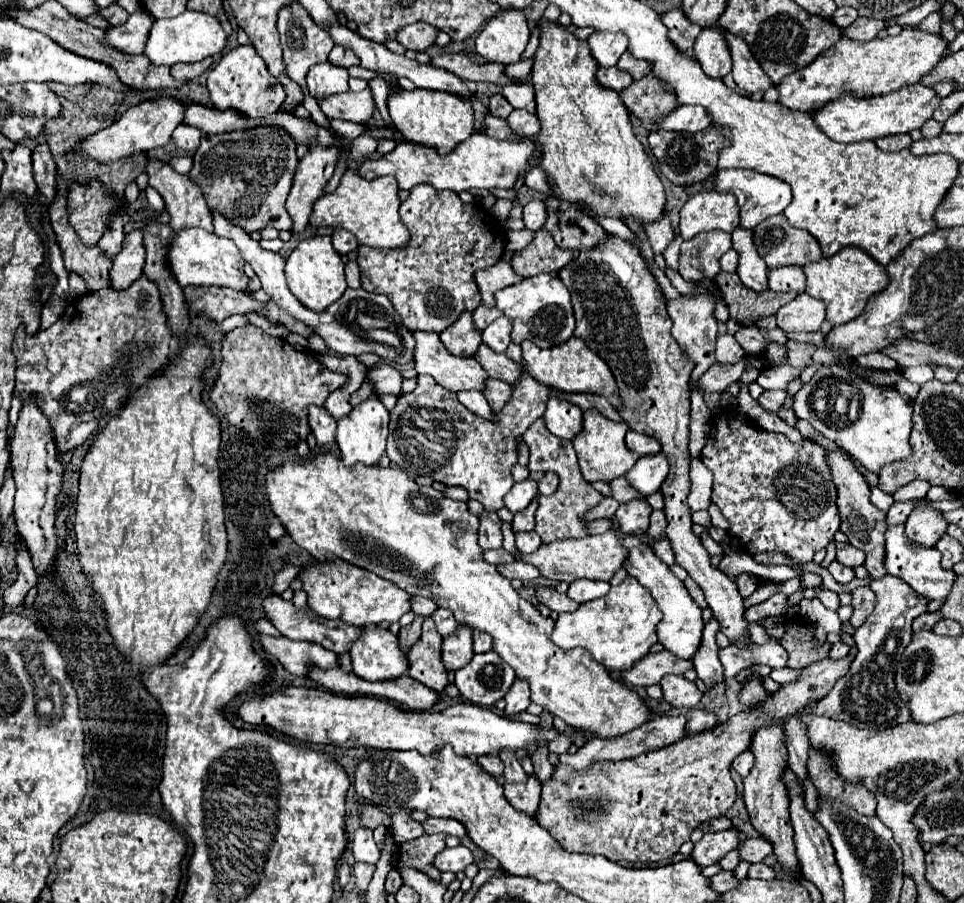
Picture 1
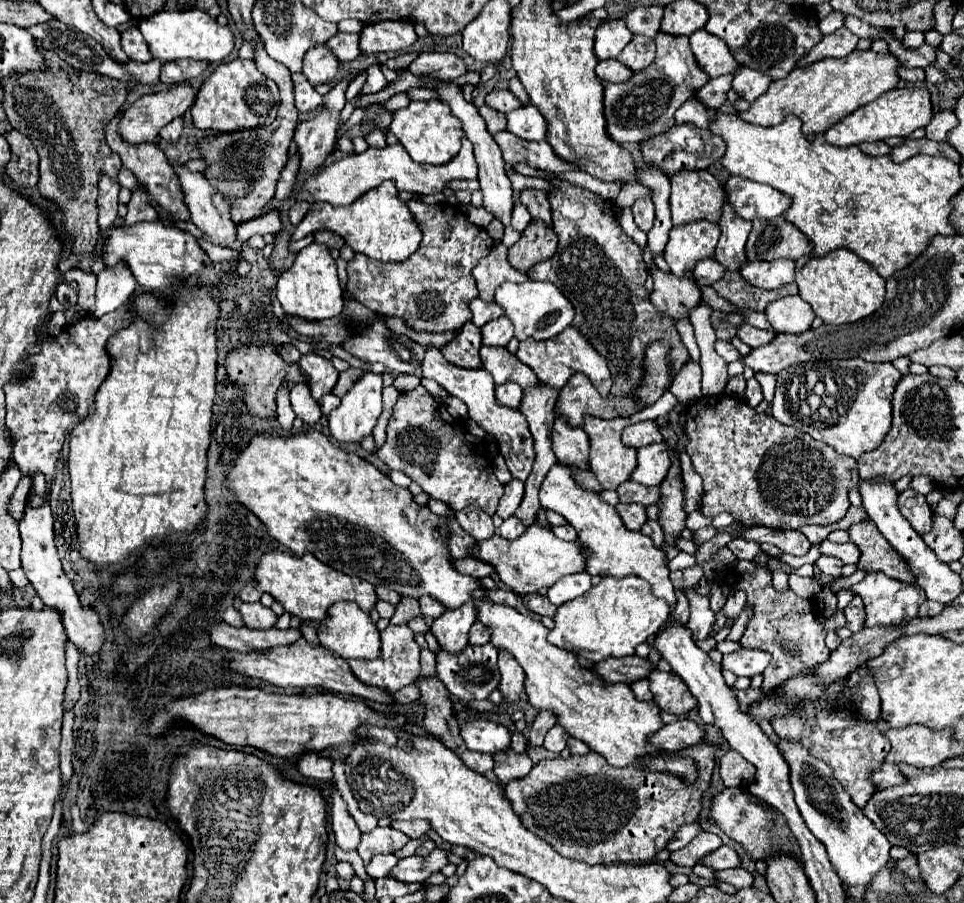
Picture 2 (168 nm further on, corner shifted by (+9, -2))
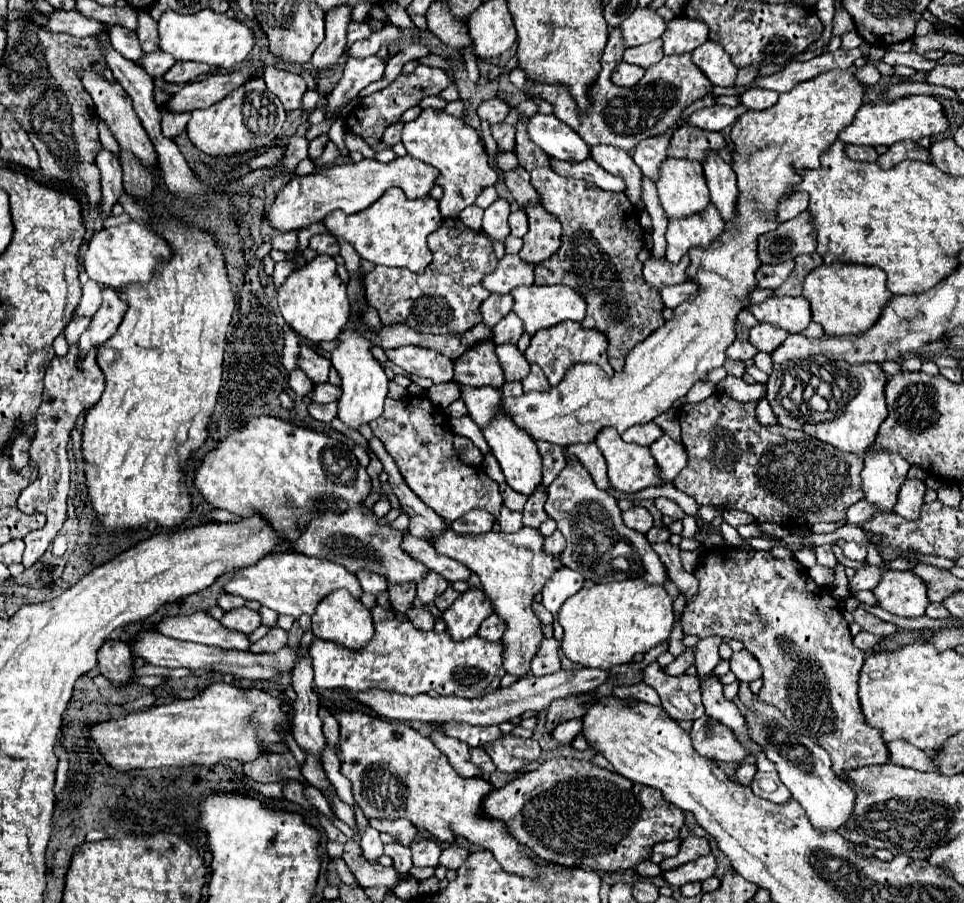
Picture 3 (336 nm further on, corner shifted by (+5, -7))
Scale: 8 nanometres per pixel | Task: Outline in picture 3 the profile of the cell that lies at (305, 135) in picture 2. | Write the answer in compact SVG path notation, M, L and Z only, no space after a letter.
M370 56L370 58L364 58L364 60L348 58L342 80L336 84L336 88L328 96L324 120L336 120L338 110L342 106L346 106L356 94L360 94L362 88L380 80L382 74L384 74L384 62L376 56Z

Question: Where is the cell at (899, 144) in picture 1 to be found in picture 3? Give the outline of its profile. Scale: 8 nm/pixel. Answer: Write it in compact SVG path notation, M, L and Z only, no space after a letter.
M848 144L846 146L846 154L854 160L866 160L866 162L876 162L878 160L878 152L876 148L870 148L870 146L852 146Z

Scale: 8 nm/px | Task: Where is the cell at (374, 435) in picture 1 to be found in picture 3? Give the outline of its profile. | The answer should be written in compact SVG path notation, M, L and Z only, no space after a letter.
M346 330L340 334L340 346L332 352L332 364L342 378L342 396L338 400L338 418L348 426L358 430L364 424L370 424L384 410L384 400L388 394L388 378L382 366L370 354L370 340L366 340L358 330Z

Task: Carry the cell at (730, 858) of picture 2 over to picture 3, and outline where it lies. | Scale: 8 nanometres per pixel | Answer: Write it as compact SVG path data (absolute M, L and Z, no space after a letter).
M706 854L694 862L688 862L688 864L682 864L678 866L676 870L670 870L670 872L664 872L664 880L672 886L684 886L686 882L694 882L694 880L706 880L710 876L714 876L718 864L716 864L716 856L714 854Z

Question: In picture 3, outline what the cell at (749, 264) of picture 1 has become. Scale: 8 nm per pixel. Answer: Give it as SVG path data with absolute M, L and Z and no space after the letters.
M712 152L710 158L704 162L704 176L710 188L712 204L718 208L726 224L732 222L736 218L736 206L738 206L738 186L732 166Z

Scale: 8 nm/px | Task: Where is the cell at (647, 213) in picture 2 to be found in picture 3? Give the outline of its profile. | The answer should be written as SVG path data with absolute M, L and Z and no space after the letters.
M594 146L592 148L592 158L604 170L608 170L612 174L620 174L624 178L624 182L626 182L624 194L630 198L630 202L634 202L634 206L638 210L644 210L644 202L642 202L642 172L634 164L630 154L618 150L618 148L610 148L610 146Z

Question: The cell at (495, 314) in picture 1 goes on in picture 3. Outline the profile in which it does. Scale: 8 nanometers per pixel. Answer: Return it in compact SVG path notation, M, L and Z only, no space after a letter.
M490 294L482 306L480 306L480 312L482 312L482 320L488 328L496 326L500 322L502 316L510 314L512 312L512 296L510 294Z

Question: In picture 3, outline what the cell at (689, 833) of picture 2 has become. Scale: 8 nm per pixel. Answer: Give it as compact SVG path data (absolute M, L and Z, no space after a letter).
M680 838L676 840L670 840L670 842L660 842L658 846L654 846L654 852L652 852L652 862L660 864L664 858L670 858L674 856L678 850L680 850Z

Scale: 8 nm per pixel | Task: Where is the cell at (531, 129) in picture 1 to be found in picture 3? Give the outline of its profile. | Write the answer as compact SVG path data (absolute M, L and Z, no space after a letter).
M534 114L528 118L526 132L538 148L558 160L580 162L590 156L590 146L554 114Z

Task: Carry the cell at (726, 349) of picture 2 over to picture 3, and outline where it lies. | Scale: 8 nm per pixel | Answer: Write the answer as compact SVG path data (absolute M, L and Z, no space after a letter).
M734 340L734 344L730 344L730 348L726 350L726 360L748 360L754 358L758 350L748 342L748 340Z

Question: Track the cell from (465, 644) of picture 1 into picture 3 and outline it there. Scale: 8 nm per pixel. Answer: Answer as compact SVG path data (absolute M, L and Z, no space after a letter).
M470 588L464 592L446 612L442 612L442 620L452 640L466 640L478 632L478 626L492 614L492 604L488 602L482 590Z

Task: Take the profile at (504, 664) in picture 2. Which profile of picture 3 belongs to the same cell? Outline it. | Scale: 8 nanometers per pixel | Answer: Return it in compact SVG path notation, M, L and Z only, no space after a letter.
M528 526L514 534L490 532L482 536L458 536L454 534L454 530L448 530L446 534L436 536L432 540L440 554L458 560L464 566L470 566L470 570L478 574L484 592L494 606L494 614L498 614L506 622L506 630L500 640L504 648L502 658L506 674L512 674L516 678L528 674L530 660L542 640L542 626L530 610L530 604L534 602L534 596L542 592L542 586L550 580L550 574L554 574L554 570L564 568L560 556L546 554L546 550L542 550L544 540L546 538L540 534L540 530Z

